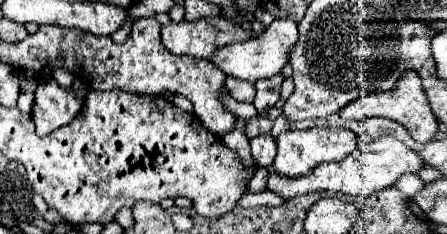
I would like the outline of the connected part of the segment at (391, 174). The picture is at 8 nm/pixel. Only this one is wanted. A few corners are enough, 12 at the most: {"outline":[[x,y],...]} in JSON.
{"outline":[[395,137],[291,179],[267,169],[283,199],[313,191],[367,197],[423,167]]}

